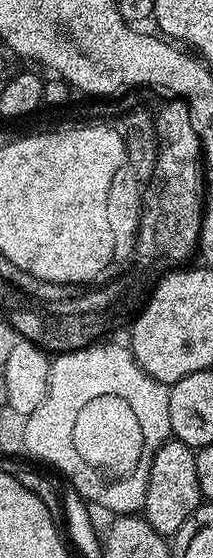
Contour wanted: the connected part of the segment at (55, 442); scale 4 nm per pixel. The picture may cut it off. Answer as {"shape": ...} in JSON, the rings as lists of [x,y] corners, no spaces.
{"shape":[[[93,344],[82,350],[57,354],[48,367],[48,395],[33,414],[27,415],[23,449],[40,462],[49,462],[69,478],[71,485],[89,503],[113,510],[113,515],[143,511],[150,464],[163,442],[172,434],[169,387],[151,378],[136,363],[131,349]]]}

